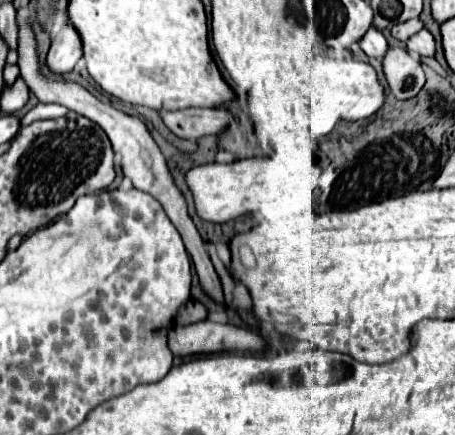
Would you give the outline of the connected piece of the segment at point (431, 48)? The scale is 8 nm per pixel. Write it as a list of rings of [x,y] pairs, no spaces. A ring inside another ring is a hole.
[[[421,29],[419,33],[415,33],[413,37],[409,37],[409,41],[405,43],[407,51],[411,55],[423,55],[423,57],[433,57],[435,53],[435,41],[433,35],[427,29]]]

